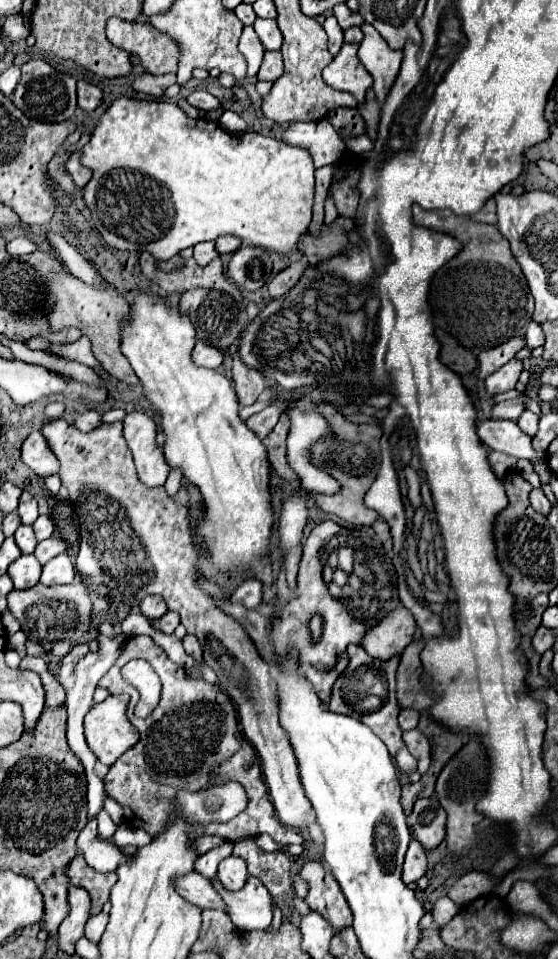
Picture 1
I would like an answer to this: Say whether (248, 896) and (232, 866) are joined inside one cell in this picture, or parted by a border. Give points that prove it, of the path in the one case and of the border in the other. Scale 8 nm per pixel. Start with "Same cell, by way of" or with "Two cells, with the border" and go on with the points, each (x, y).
Two cells, with the border (217, 878), (219, 878), (222, 888), (235, 892), (241, 890), (246, 885), (246, 882), (249, 880), (250, 876)

